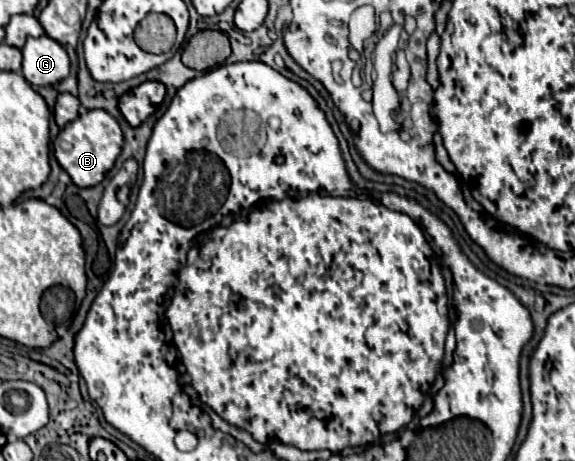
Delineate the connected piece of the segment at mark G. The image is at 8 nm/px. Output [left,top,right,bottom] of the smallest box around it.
[22,35,70,87]

